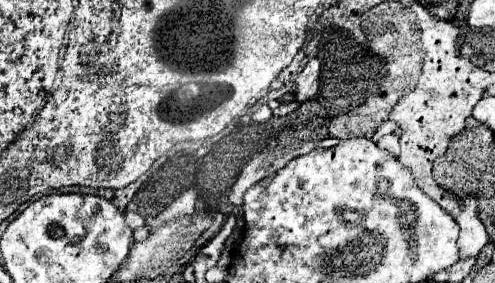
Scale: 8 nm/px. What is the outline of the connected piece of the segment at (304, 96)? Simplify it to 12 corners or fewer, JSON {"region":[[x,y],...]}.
{"region":[[310,59],[296,77],[300,103],[318,93],[320,61]]}

